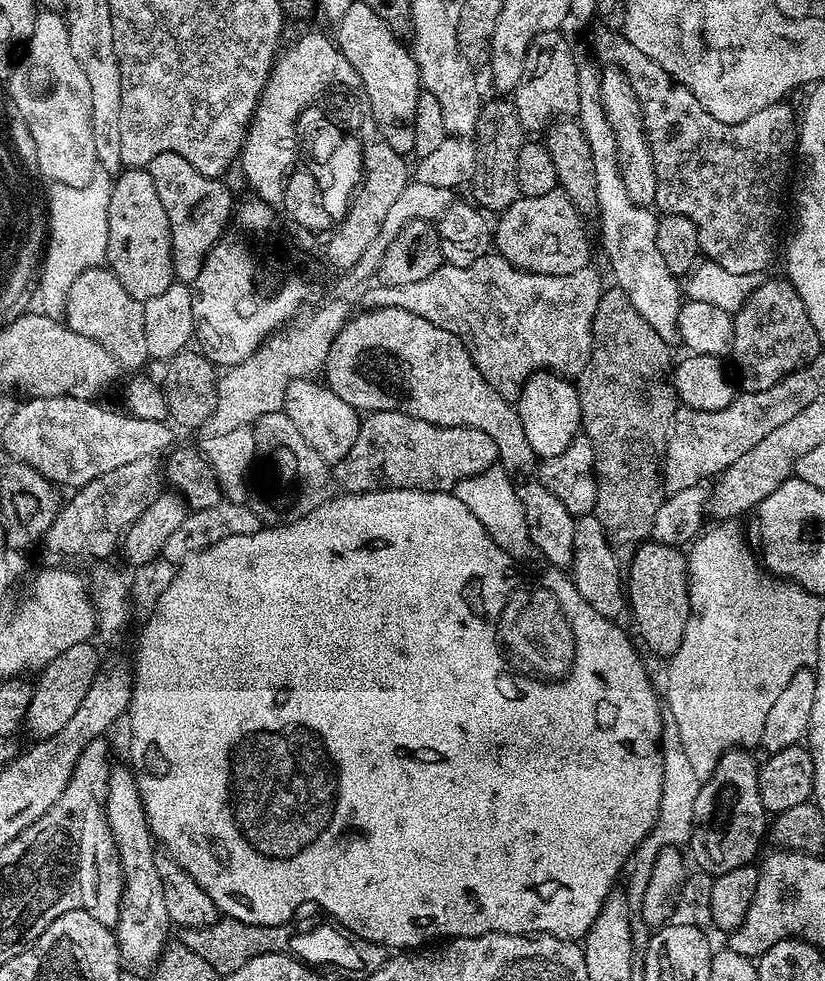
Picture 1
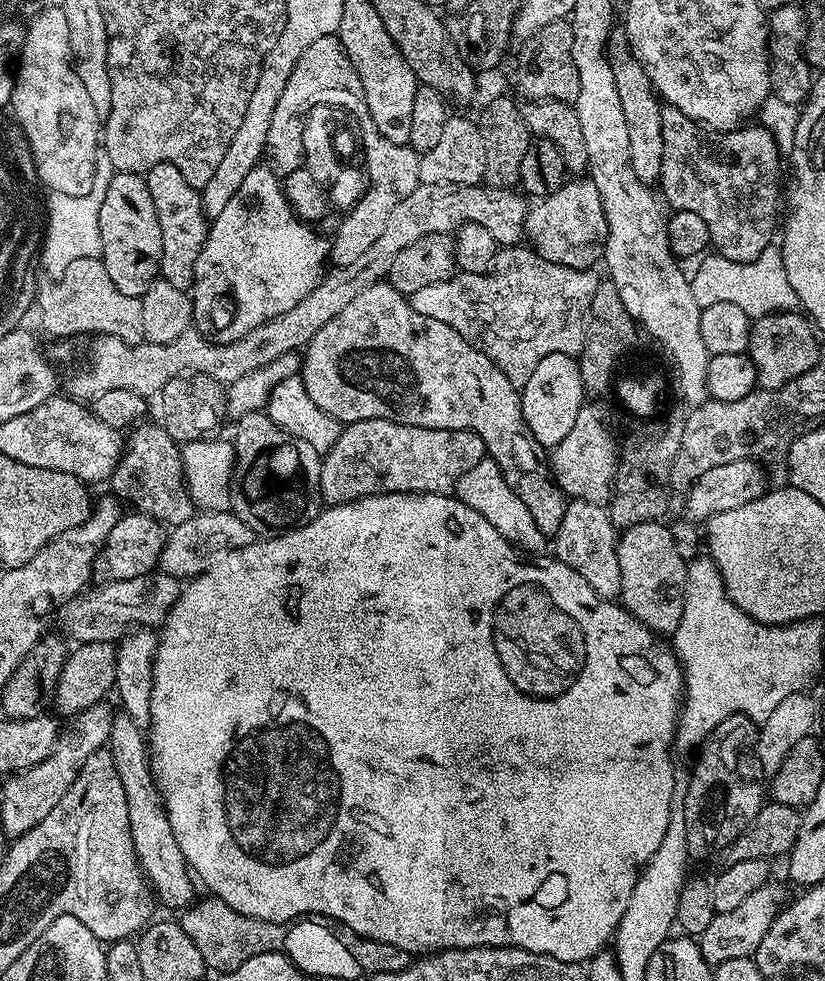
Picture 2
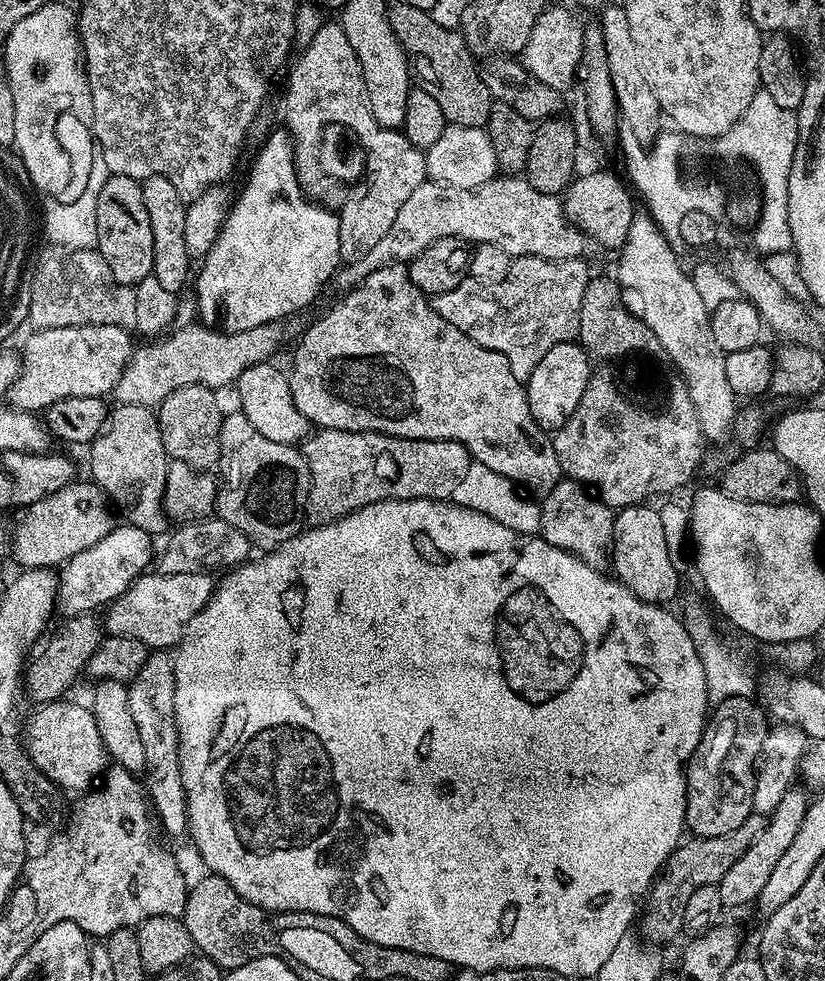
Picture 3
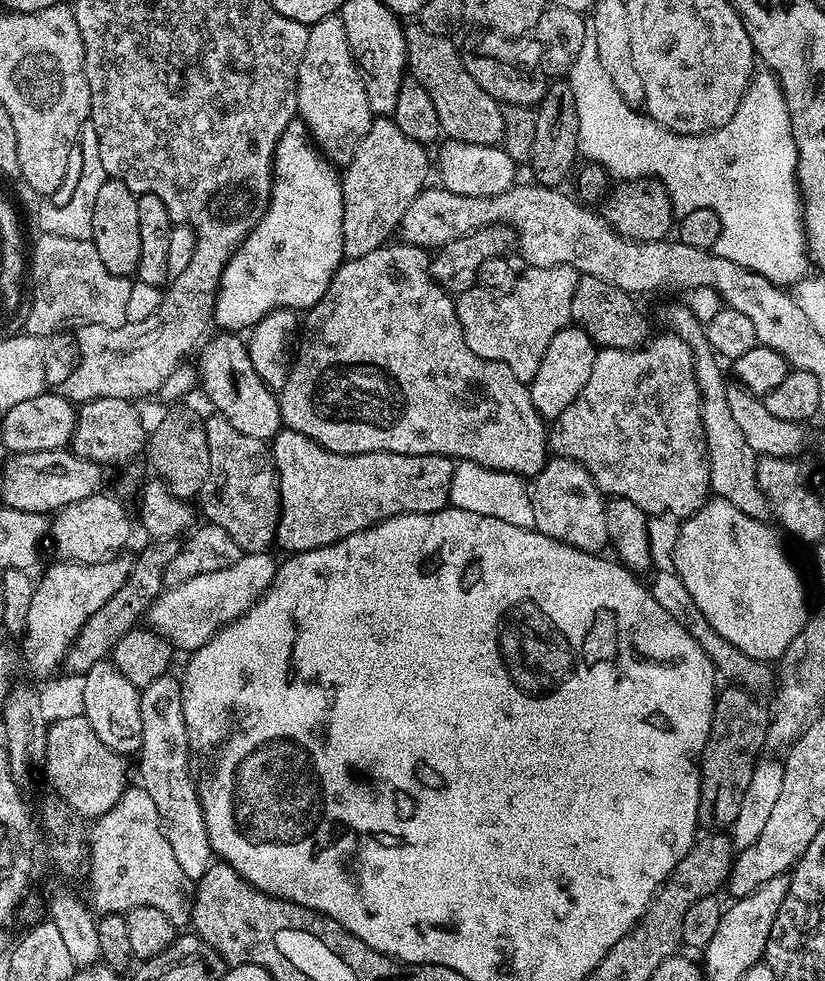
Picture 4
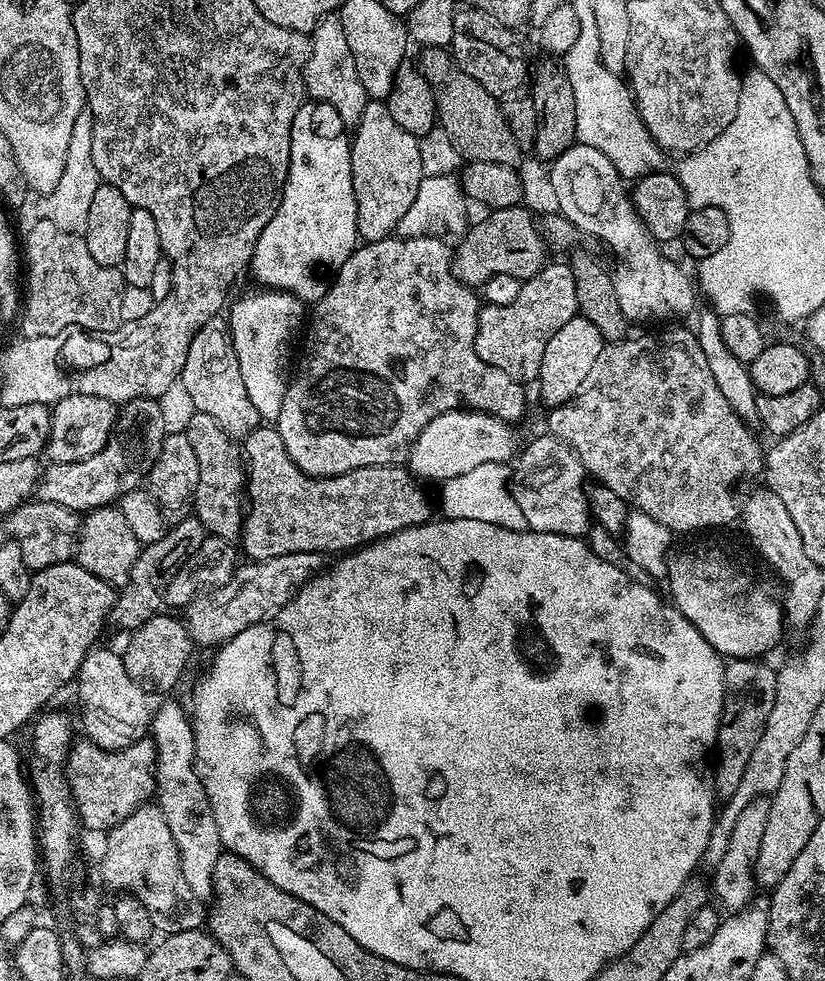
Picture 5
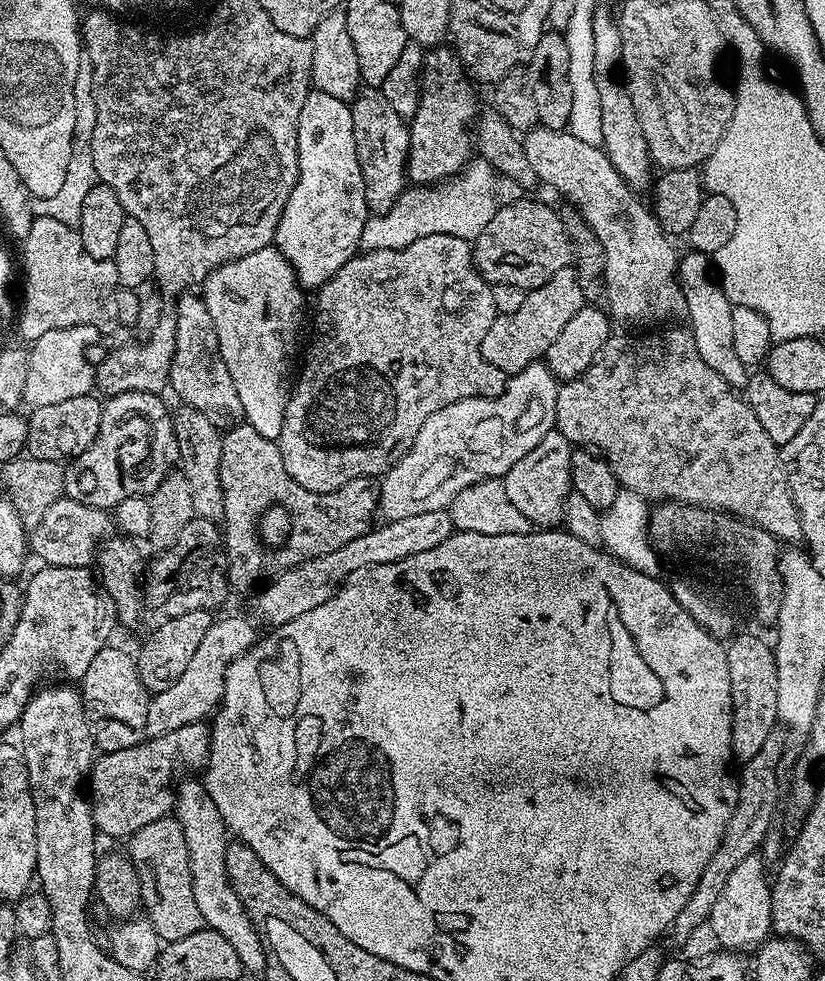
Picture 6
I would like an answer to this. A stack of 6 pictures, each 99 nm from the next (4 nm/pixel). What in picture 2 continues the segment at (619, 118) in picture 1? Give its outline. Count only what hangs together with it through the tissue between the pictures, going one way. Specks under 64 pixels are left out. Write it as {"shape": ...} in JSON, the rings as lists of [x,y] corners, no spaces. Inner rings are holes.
{"shape":[[[613,27],[608,36],[608,61],[614,70],[614,82],[618,82],[618,98],[622,101],[622,114],[626,114],[626,127],[630,130],[630,154],[634,174],[644,184],[655,185],[662,170],[662,118],[661,101],[652,87],[640,60],[628,47],[628,35],[623,27]]]}

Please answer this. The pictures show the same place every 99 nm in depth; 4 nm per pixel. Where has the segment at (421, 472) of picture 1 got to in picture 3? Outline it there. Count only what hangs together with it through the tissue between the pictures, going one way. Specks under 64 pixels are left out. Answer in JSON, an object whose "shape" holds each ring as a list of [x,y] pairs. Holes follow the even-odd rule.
{"shape":[[[321,428],[315,434],[309,435],[302,444],[310,470],[306,516],[313,525],[340,520],[359,508],[383,500],[448,500],[474,462],[466,446],[457,440],[403,440],[381,432],[347,432],[333,428]]]}

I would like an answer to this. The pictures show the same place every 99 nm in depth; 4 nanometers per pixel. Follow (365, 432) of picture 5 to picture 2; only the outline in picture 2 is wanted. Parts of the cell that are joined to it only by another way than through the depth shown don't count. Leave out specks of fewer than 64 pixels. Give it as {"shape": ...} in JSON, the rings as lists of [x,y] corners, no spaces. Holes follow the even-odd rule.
{"shape":[[[377,282],[374,286],[366,286],[366,290],[362,290],[362,294],[356,295],[347,306],[342,306],[342,314],[330,318],[330,322],[326,322],[326,326],[322,326],[322,330],[318,330],[318,334],[314,334],[314,338],[310,338],[308,347],[302,352],[302,367],[298,375],[306,386],[306,394],[310,394],[310,398],[322,410],[326,410],[326,414],[339,420],[341,425],[362,422],[366,418],[386,418],[387,420],[399,420],[406,426],[422,426],[438,430],[470,430],[474,434],[478,434],[478,438],[482,438],[484,443],[487,459],[494,461],[502,470],[506,482],[510,482],[510,490],[514,490],[514,494],[518,494],[518,498],[522,498],[526,510],[530,510],[534,522],[538,522],[538,530],[542,530],[544,536],[552,538],[555,537],[558,526],[562,526],[562,518],[566,515],[569,497],[565,496],[564,491],[553,482],[552,473],[545,457],[544,460],[540,457],[542,455],[540,444],[534,438],[534,434],[530,434],[530,426],[526,426],[526,422],[522,418],[519,391],[502,374],[502,370],[498,370],[498,366],[494,366],[490,362],[490,358],[486,358],[486,354],[482,354],[480,348],[474,347],[466,338],[462,338],[462,334],[458,334],[458,330],[446,326],[446,322],[438,322],[438,318],[426,318],[426,314],[418,314],[418,310],[414,310],[411,299],[402,295],[398,290],[394,290],[392,284]]]}

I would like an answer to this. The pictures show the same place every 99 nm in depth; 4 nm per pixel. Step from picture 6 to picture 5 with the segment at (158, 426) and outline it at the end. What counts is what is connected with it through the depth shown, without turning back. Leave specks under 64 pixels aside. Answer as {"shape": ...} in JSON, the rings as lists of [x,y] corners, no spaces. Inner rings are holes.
{"shape":[[[156,398],[135,401],[136,432],[128,432],[125,436],[117,435],[98,454],[69,464],[49,463],[42,472],[39,499],[66,506],[77,514],[87,514],[93,508],[115,505],[127,492],[137,491],[154,466],[166,435],[164,412],[160,409],[160,403]]]}

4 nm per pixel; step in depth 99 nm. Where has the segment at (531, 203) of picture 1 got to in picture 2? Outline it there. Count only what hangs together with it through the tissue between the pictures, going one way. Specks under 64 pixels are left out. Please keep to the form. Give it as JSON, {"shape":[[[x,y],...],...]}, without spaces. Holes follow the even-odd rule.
{"shape":[[[572,178],[554,194],[537,199],[524,219],[524,236],[532,251],[550,262],[571,268],[596,268],[604,259],[608,237],[606,210],[598,186],[587,178]]]}

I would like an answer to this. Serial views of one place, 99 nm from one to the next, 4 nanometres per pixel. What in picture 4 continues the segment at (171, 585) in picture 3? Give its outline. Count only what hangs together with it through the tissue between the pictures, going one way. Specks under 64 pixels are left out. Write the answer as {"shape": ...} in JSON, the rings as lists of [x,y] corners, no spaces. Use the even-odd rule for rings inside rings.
{"shape":[[[268,552],[242,554],[234,566],[226,566],[226,570],[214,570],[210,574],[198,574],[198,578],[190,578],[173,588],[165,587],[153,600],[146,613],[147,627],[166,638],[173,649],[191,654],[202,646],[220,628],[225,628],[232,620],[243,616],[251,604],[263,596],[276,577],[278,560]]]}

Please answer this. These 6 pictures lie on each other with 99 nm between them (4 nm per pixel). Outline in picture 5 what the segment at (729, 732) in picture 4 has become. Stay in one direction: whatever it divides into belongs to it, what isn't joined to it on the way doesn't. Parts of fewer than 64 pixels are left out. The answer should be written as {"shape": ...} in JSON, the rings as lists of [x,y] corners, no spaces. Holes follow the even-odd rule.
{"shape":[[[760,658],[729,659],[724,666],[724,705],[714,749],[714,787],[717,797],[724,802],[738,790],[746,762],[750,762],[750,754],[754,754],[762,730],[766,730],[766,718],[770,718],[770,710],[774,710],[777,669],[764,663],[768,662]]]}

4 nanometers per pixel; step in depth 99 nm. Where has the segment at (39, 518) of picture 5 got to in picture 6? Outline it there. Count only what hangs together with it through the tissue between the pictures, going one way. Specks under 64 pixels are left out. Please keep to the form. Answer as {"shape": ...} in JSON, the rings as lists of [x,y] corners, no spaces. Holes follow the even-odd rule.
{"shape":[[[63,495],[46,510],[46,518],[30,532],[30,552],[41,556],[49,568],[88,568],[96,559],[96,550],[113,535],[114,520],[105,509],[74,502]]]}

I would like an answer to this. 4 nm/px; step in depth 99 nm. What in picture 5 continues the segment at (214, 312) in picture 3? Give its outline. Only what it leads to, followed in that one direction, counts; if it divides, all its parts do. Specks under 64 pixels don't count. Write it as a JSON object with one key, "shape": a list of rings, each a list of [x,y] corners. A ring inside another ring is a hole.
{"shape":[[[309,99],[301,104],[298,114],[294,114],[294,126],[290,130],[290,166],[288,167],[288,177],[284,183],[284,197],[280,200],[274,218],[270,218],[270,222],[266,222],[266,226],[262,230],[262,234],[258,234],[258,242],[254,246],[250,265],[250,276],[252,272],[253,278],[258,282],[257,285],[265,288],[276,288],[279,292],[289,292],[291,296],[296,296],[302,301],[315,302],[321,300],[328,293],[328,286],[334,274],[344,265],[346,258],[350,258],[350,254],[356,251],[358,247],[357,230],[358,206],[354,198],[354,182],[352,181],[352,145],[349,129],[346,127],[343,118],[338,114],[338,110],[334,110],[334,106],[330,106],[321,100]]]}

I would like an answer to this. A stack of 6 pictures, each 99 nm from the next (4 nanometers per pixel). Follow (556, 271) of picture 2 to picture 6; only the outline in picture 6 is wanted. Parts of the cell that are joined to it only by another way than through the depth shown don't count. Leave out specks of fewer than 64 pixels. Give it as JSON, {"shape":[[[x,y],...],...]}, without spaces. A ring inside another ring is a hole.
{"shape":[[[569,266],[558,270],[550,282],[531,289],[526,302],[515,314],[497,315],[496,321],[486,330],[482,338],[482,358],[490,362],[490,366],[498,366],[506,374],[515,374],[526,370],[526,366],[543,361],[546,350],[558,338],[558,333],[586,306],[582,286],[576,277],[575,267]]]}

